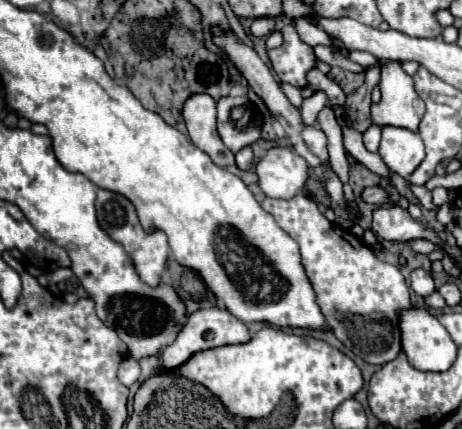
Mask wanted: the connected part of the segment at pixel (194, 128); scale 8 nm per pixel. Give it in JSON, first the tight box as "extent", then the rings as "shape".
{"extent":[182,94,234,166],"shape":[[[192,94],[184,102],[182,116],[196,148],[208,154],[216,166],[234,164],[234,154],[224,146],[216,130],[216,100],[212,96]]]}

